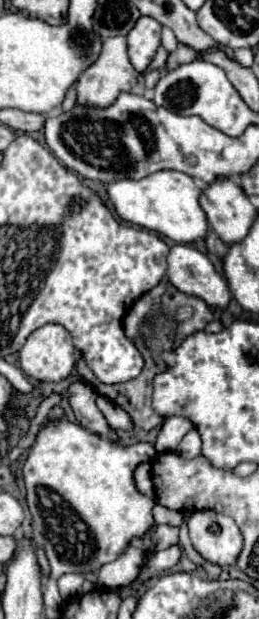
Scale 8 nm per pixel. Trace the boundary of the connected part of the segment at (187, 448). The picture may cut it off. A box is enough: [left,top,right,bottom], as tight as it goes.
[177,429,201,459]

